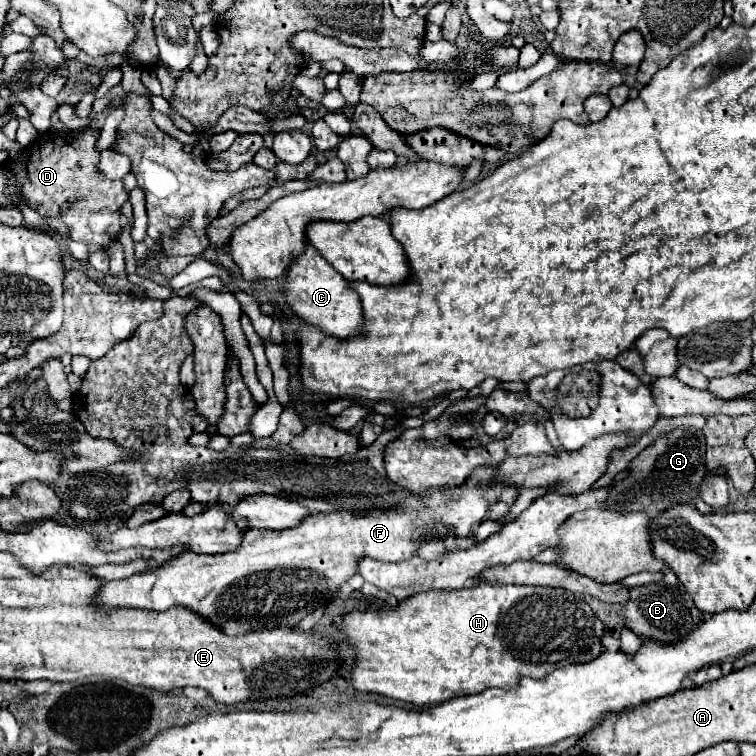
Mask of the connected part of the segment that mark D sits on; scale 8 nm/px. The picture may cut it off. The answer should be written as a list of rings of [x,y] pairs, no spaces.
[[[90,125],[80,139],[60,139],[46,133],[26,147],[16,159],[10,159],[4,165],[12,167],[16,173],[16,187],[32,209],[36,209],[40,215],[60,217],[68,225],[72,239],[82,243],[94,241],[108,247],[122,229],[118,217],[122,203],[128,201],[128,193],[124,191],[122,181],[108,181],[96,171],[100,153],[94,149],[94,145],[94,125]]]

